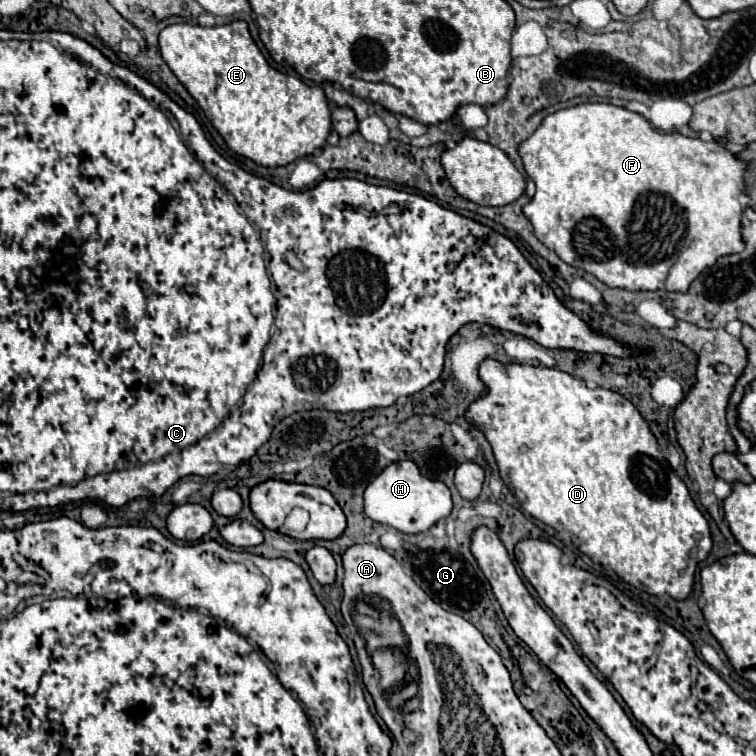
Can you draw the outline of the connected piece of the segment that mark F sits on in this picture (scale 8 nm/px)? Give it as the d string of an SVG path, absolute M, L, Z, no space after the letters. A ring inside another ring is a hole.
M582 103L576 107L568 107L562 111L556 111L548 115L542 125L520 143L518 153L524 161L526 173L536 183L536 195L528 205L524 205L522 213L532 223L534 235L556 255L566 261L572 267L578 267L590 275L594 275L598 281L602 281L608 287L620 287L628 291L686 291L690 283L710 265L714 265L714 259L722 255L730 255L734 251L742 251L742 235L740 235L740 219L742 219L742 205L738 197L744 193L744 169L746 163L738 159L734 153L730 153L722 141L702 141L684 137L680 133L658 133L650 127L650 123L624 107L616 107L610 103Z

